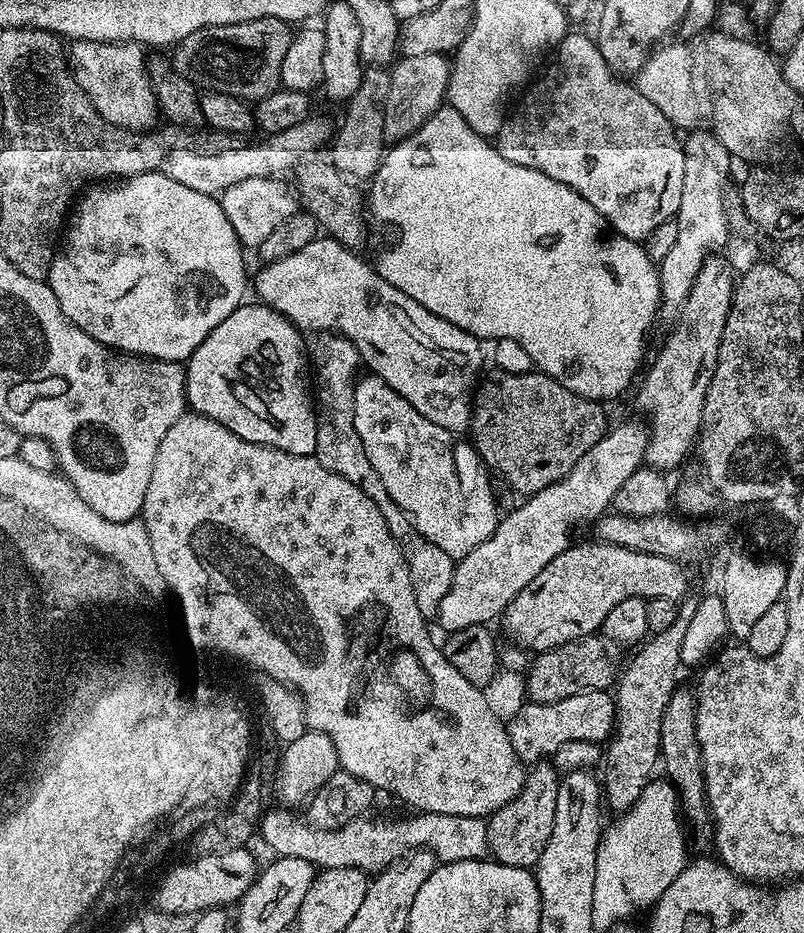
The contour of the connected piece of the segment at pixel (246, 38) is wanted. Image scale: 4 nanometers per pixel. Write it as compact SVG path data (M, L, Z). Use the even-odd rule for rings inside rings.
M269 16L233 24L212 24L177 40L170 59L178 74L195 84L197 89L225 92L239 100L255 102L281 87L282 58L293 38L288 28L289 21Z

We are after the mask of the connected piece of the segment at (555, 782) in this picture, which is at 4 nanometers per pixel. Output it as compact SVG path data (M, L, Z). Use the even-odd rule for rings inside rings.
M552 762L533 763L527 769L520 793L487 817L485 843L493 859L515 868L530 870L535 867L549 841L550 830L554 830L554 810L558 807L561 779L561 773Z

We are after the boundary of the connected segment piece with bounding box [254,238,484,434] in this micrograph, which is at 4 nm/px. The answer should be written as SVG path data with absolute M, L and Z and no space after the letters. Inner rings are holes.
M324 239L311 240L302 246L302 250L294 250L290 258L264 264L261 272L254 276L259 303L282 314L301 333L344 336L358 350L363 367L402 394L402 398L406 398L406 402L410 402L422 418L449 434L460 432L463 428L465 431L472 423L474 385L484 364L481 341L450 321L428 312L416 300L402 294L402 290L390 286L390 282L377 276L375 267L369 261L367 264L353 249L343 248L337 240Z

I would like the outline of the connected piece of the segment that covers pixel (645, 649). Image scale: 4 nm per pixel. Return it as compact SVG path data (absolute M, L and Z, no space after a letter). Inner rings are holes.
M681 619L674 621L673 624L666 625L661 632L653 631L633 651L637 652L633 654L632 661L629 662L628 669L624 672L624 677L621 678L620 676L618 683L615 685L616 733L613 734L612 741L608 744L608 750L606 746L606 755L602 760L602 769L604 768L602 796L606 801L607 807L609 804L613 808L613 813L619 814L627 810L639 798L641 791L653 777L655 772L652 771L658 768L658 761L660 760L660 723L673 692L677 691L676 675L682 671L680 654L682 652L684 625L685 621Z

